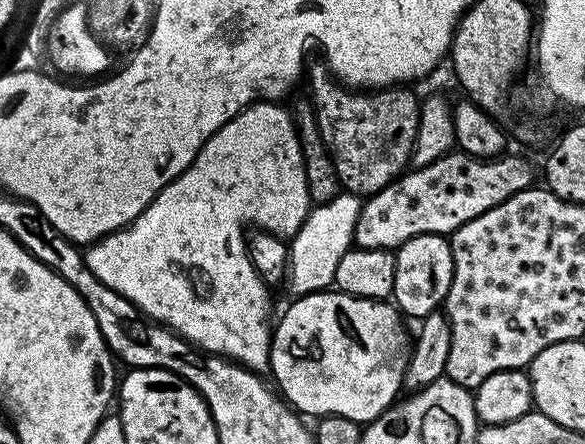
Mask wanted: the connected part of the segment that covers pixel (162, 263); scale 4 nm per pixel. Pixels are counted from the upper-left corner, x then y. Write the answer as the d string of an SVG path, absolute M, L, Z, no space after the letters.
M257 101L239 112L231 121L227 121L220 127L212 137L201 146L201 151L195 157L195 161L177 179L172 179L147 205L145 212L139 216L135 222L127 227L122 227L119 231L113 231L103 239L97 240L84 252L85 264L99 277L103 285L115 289L127 301L131 301L133 306L148 317L154 324L164 325L169 330L180 335L186 343L202 352L210 355L219 355L226 360L248 367L250 371L265 373L269 371L269 349L271 346L271 319L269 323L269 293L270 288L261 279L252 257L249 255L247 246L247 232L245 226L253 222L257 229L268 232L278 237L292 237L303 225L305 218L309 216L311 202L308 195L308 182L305 180L304 158L301 156L300 137L298 128L295 126L295 119L273 101Z

